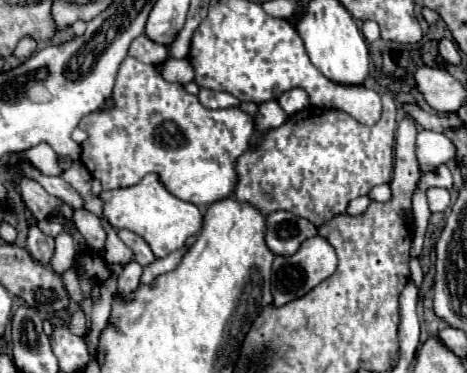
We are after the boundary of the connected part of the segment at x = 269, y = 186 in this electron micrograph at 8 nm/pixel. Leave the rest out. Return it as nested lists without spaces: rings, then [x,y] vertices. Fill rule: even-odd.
[[[389,93],[382,95],[381,99],[383,106],[381,119],[371,127],[355,121],[351,115],[343,111],[309,105],[305,111],[287,117],[287,121],[281,127],[275,127],[273,131],[265,131],[261,141],[251,145],[235,163],[235,171],[237,171],[235,199],[251,203],[267,215],[285,209],[321,227],[325,221],[333,219],[335,215],[345,213],[347,203],[351,199],[359,195],[367,195],[375,185],[389,183],[393,173],[393,143],[395,143],[395,127],[397,127],[395,101]]]

